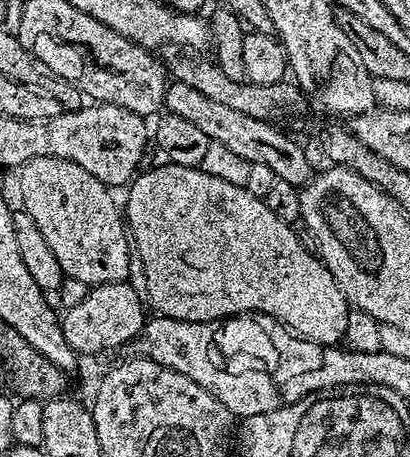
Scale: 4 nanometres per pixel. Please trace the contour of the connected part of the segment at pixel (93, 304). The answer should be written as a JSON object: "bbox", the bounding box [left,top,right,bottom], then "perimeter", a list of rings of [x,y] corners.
{"bbox":[59,281,146,355],"perimeter":[[[127,281],[93,285],[89,288],[86,299],[82,299],[82,303],[63,310],[59,318],[62,335],[66,337],[66,343],[73,352],[79,355],[104,353],[107,349],[116,349],[127,341],[128,344],[135,342],[144,330],[144,305],[146,309],[145,298],[140,297],[138,291],[134,291],[134,287]]]}

